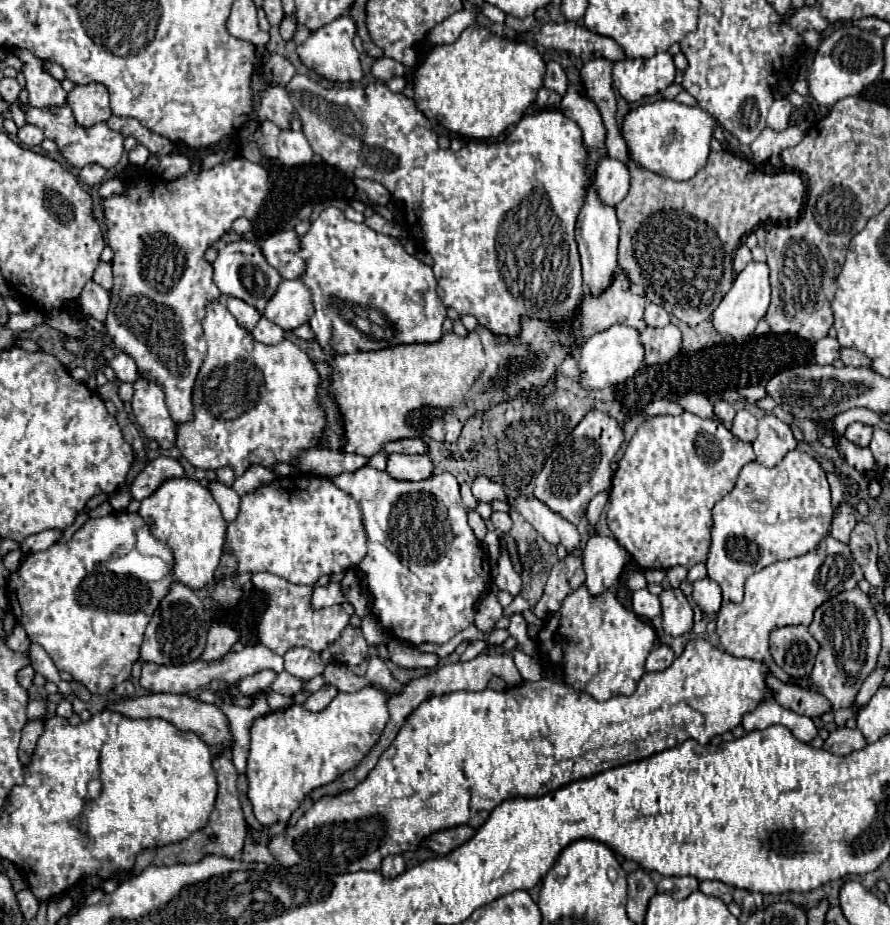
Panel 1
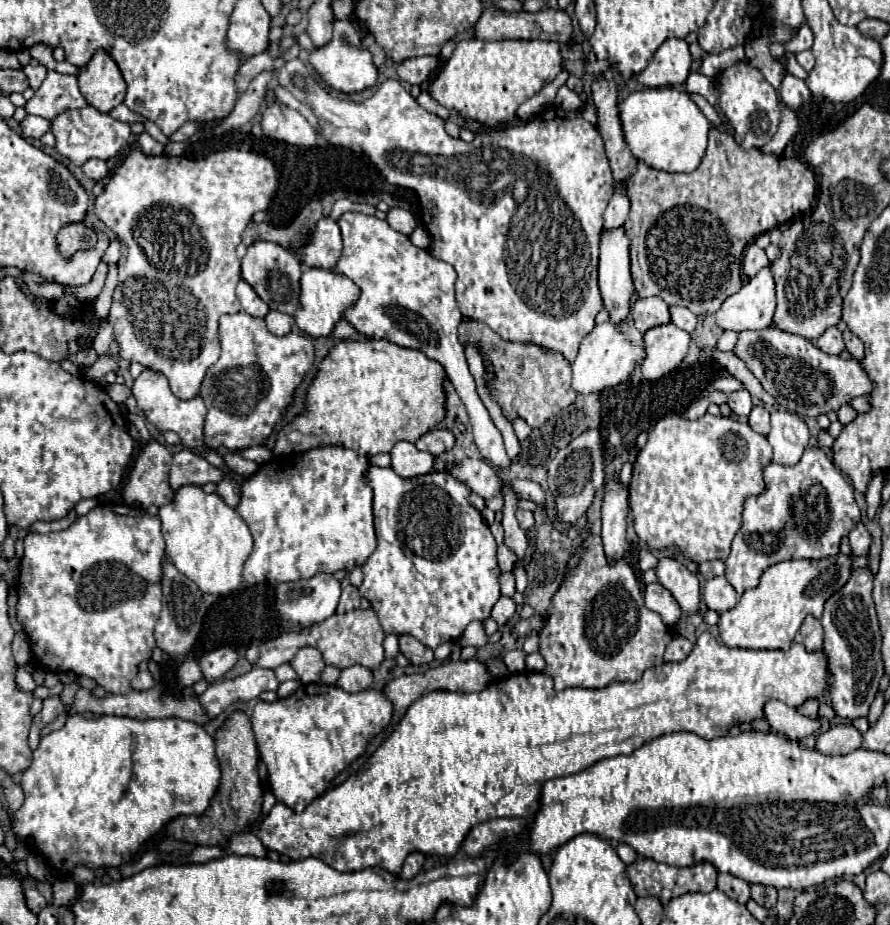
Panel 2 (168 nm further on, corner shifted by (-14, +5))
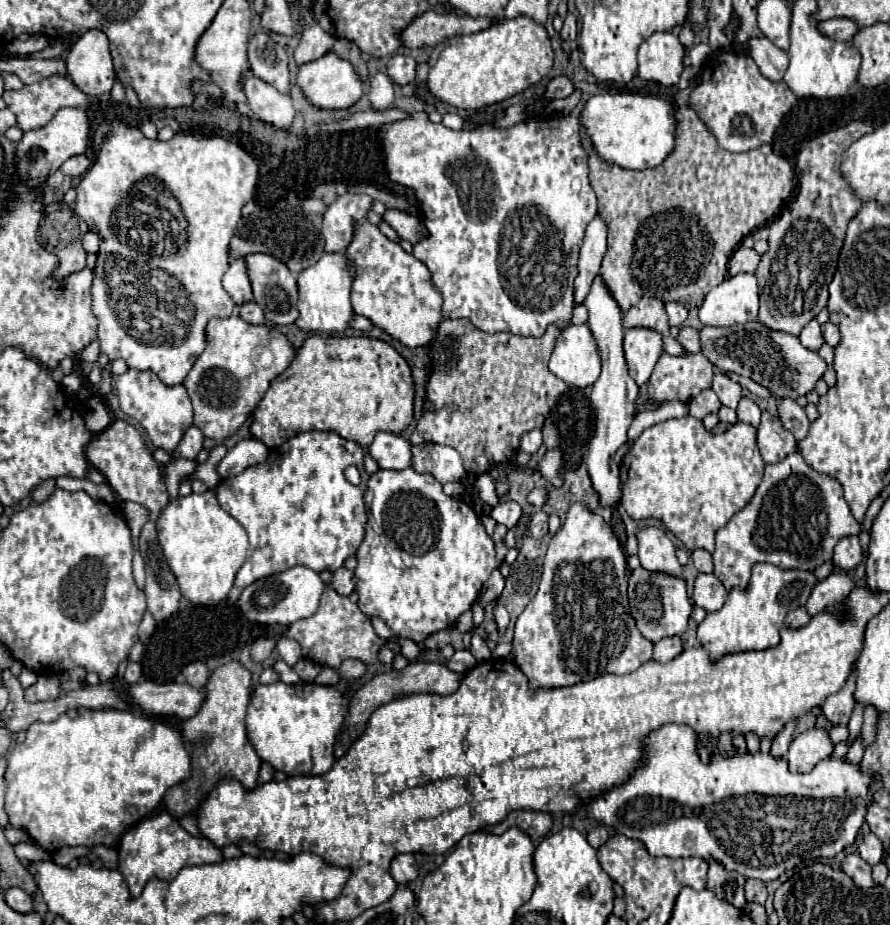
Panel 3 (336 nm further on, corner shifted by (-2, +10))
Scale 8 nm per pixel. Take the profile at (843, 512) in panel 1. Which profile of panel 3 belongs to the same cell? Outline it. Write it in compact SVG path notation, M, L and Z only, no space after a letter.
M844 536L834 548L834 564L842 570L852 570L862 562L862 546L858 536Z

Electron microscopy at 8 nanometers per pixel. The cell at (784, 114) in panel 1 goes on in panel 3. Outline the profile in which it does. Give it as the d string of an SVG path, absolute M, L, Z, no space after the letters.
M752 38L748 40L748 44L750 56L754 58L764 78L772 78L772 82L782 80L784 72L788 70L788 54L774 46L768 38Z

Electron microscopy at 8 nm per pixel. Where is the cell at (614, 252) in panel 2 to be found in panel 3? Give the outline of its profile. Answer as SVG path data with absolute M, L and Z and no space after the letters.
M602 274L594 278L584 304L590 312L588 326L592 330L592 336L598 344L598 352L602 358L602 374L594 382L592 394L590 394L590 402L596 412L596 430L594 430L594 438L586 454L586 466L588 466L592 486L600 496L600 506L606 508L606 506L614 506L620 500L620 474L618 474L618 464L614 462L614 454L626 442L626 430L634 420L634 414L636 414L634 402L636 402L638 386L628 374L628 366L626 366L626 358L622 350L622 336L624 336L622 310L618 302L614 300L612 292L608 290L608 286L604 284Z

